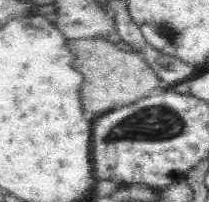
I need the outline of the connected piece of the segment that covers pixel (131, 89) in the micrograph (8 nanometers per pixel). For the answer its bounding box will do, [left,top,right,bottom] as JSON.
[65,38,159,115]

